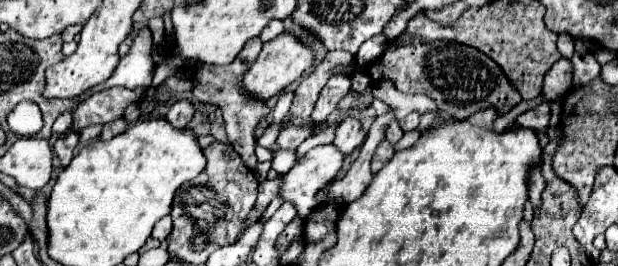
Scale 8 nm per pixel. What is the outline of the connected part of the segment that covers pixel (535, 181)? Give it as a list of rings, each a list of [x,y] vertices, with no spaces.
[[[540,160],[540,164],[534,166],[534,170],[530,172],[530,202],[532,202],[534,210],[536,210],[536,206],[540,204],[540,194],[542,194],[542,190],[546,188],[546,180],[544,180],[542,174],[540,174],[540,166],[542,166],[542,160]]]

